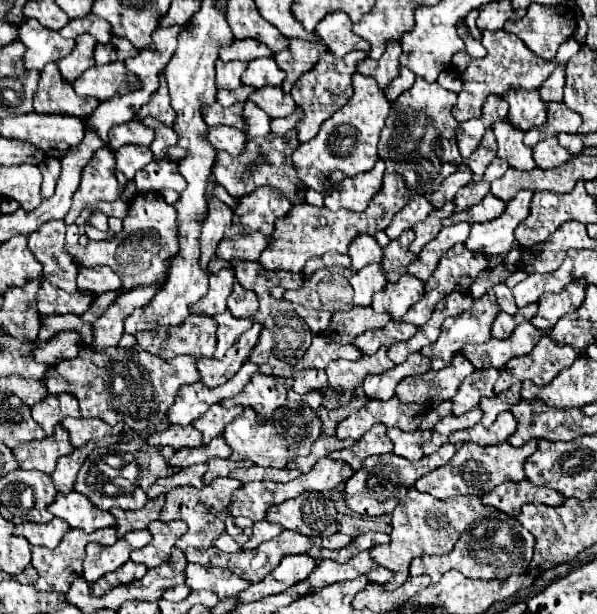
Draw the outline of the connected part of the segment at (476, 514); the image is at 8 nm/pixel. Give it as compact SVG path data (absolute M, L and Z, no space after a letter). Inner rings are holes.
M411 487L411 491L407 491L407 495L399 501L399 507L395 507L395 511L391 515L391 527L393 527L391 543L373 547L369 551L377 563L381 563L383 567L387 567L395 573L395 577L385 583L385 589L393 591L407 581L409 565L415 557L425 555L425 553L431 553L431 555L449 553L453 549L453 545L459 541L461 533L473 521L477 521L481 515L487 513L487 505L479 503L479 499L481 497L475 497L475 495L467 495L467 497L459 495L451 501L441 501L429 493L421 493L415 487Z

